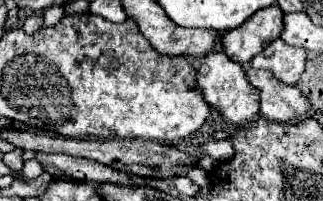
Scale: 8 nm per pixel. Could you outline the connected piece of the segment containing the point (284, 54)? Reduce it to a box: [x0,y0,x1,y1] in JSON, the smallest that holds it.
[249,38,305,86]

